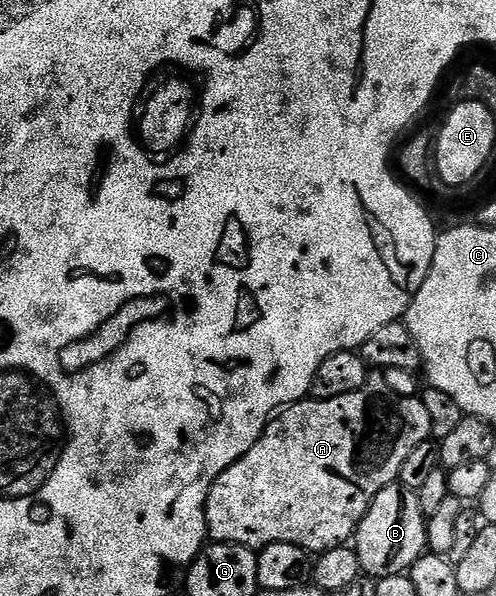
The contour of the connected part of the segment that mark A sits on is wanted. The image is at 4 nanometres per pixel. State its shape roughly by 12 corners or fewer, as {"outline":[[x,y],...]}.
{"outline":[[418,396],[304,399],[213,483],[212,542],[347,545],[431,437]]}

